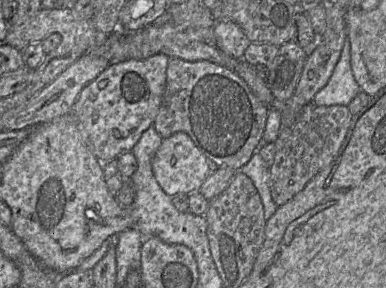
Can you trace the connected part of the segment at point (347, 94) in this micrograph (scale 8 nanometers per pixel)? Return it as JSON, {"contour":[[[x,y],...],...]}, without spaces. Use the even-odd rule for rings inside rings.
{"contour":[[[347,38],[328,83],[316,93],[312,103],[318,106],[347,106],[360,91],[351,68],[350,41]]]}

